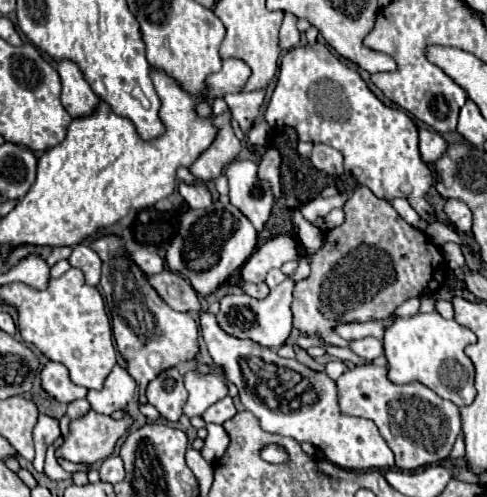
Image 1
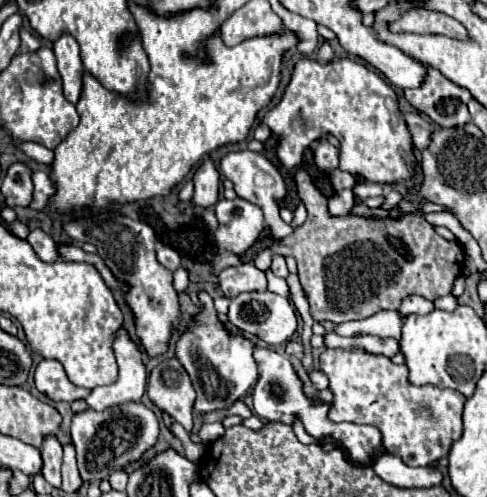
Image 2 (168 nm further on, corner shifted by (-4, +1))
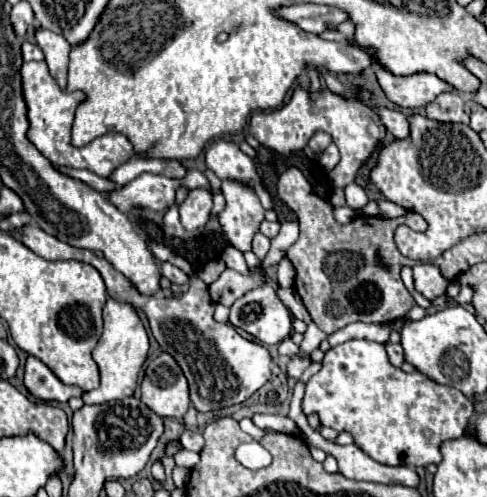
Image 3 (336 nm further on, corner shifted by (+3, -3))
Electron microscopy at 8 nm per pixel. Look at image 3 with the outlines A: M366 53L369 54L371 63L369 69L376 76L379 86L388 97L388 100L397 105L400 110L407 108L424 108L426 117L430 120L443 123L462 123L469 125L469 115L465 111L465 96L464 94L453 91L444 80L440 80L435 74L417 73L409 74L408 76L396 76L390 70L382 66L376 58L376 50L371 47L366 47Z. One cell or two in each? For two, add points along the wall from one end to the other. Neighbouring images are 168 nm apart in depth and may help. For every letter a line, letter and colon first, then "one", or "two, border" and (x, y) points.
A: two, border (453, 91), (438, 93), (423, 107)

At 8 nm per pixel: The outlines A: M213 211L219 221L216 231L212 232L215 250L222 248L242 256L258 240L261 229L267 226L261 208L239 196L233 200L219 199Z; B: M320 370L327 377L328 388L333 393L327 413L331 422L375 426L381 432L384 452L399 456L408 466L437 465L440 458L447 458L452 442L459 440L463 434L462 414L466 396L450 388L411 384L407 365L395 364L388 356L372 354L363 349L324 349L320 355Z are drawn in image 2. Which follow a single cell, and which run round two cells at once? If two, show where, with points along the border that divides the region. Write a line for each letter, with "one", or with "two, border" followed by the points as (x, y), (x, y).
A: one
B: one

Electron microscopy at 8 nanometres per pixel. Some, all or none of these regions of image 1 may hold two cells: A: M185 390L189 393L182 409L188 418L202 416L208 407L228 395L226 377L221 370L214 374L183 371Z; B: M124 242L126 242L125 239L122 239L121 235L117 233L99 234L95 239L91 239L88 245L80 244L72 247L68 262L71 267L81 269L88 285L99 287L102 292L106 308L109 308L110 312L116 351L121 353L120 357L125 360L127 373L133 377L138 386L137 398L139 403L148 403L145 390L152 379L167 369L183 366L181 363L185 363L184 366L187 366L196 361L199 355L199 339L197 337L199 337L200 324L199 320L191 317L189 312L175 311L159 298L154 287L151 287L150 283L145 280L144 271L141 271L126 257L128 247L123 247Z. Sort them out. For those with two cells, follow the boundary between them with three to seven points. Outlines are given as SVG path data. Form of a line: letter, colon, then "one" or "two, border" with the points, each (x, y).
A: one
B: two, border (90, 244), (102, 262), (99, 286)

